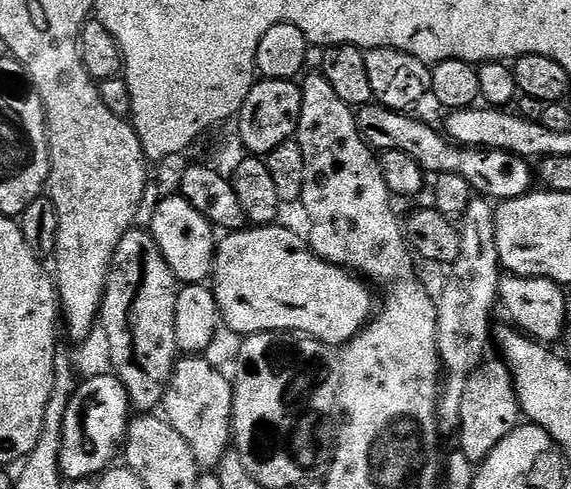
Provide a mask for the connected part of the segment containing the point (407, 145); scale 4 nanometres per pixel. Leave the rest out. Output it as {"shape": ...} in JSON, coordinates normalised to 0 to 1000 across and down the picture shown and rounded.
{"shape":[[[648,211],[627,223],[625,260],[637,286],[655,309],[704,307],[741,342],[746,358],[795,356],[811,360],[837,399],[858,409],[886,413],[928,395],[937,380],[937,348],[921,325],[891,307],[851,307],[834,299],[811,299],[781,278],[771,264],[750,258],[737,241],[722,241],[722,231]]]}

